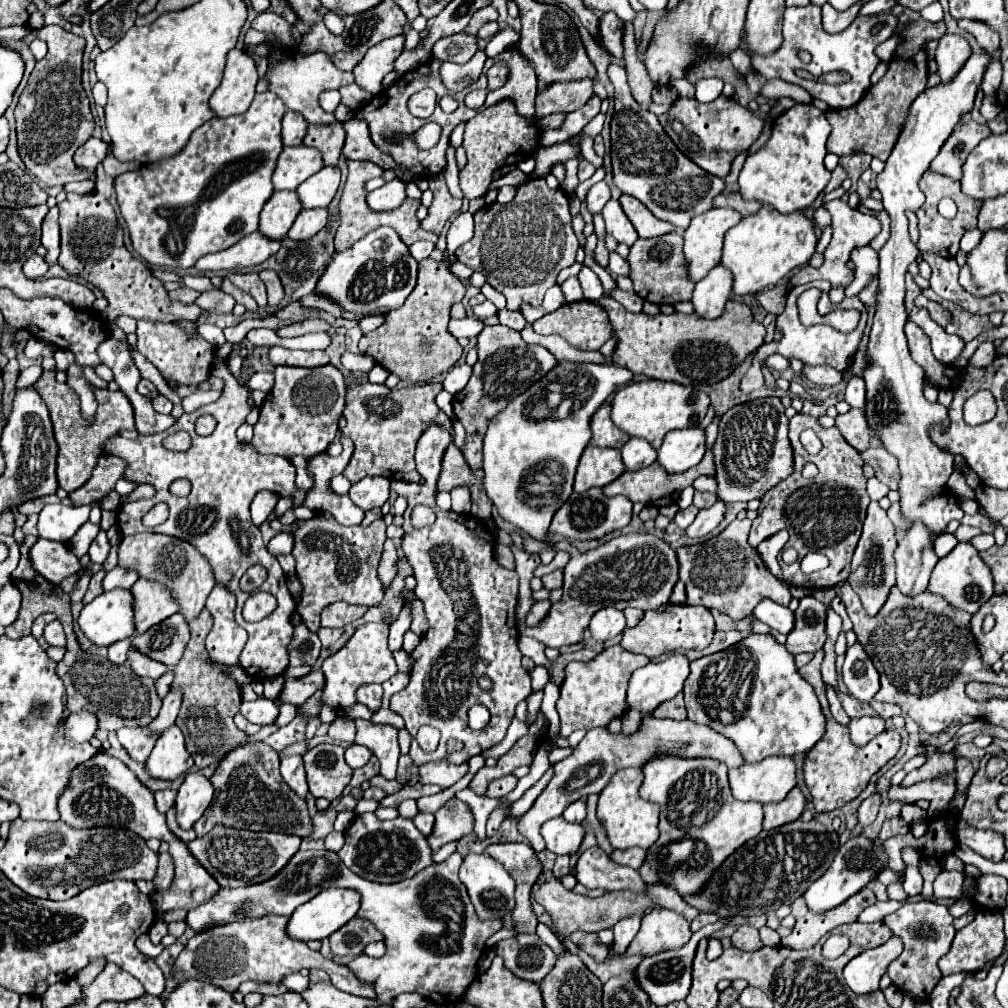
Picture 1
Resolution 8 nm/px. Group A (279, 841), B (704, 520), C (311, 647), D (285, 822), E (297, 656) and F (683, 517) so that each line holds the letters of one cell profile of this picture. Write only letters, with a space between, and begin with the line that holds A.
A
B
C E
D
F

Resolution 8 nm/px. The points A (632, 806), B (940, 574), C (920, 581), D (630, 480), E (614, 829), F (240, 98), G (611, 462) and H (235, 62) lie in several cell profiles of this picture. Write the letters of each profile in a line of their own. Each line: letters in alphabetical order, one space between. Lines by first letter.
A E
B
C
D
F H
G

